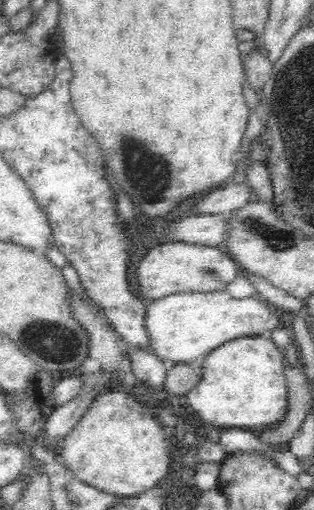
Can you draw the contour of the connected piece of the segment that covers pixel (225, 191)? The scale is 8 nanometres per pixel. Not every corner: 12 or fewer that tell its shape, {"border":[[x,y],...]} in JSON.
{"border":[[244,179],[225,182],[199,200],[191,214],[245,208],[253,189]]}

